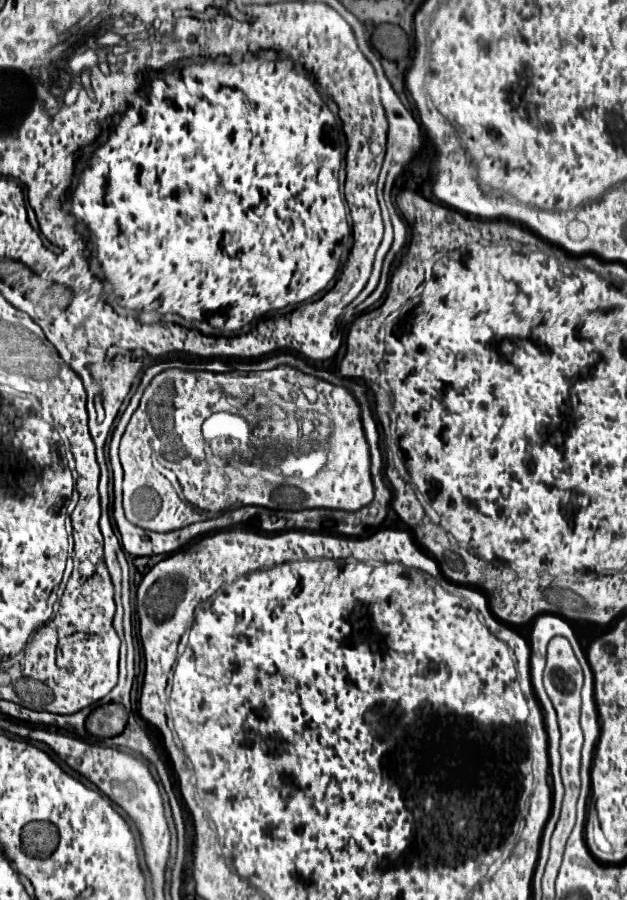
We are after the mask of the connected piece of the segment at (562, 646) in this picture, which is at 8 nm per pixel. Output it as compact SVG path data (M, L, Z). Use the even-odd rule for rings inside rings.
M554 637L548 643L548 663L544 669L544 687L558 713L560 723L560 755L562 755L562 783L564 799L578 799L580 793L580 751L582 751L582 729L580 729L580 689L582 689L582 669L580 663L564 637Z

